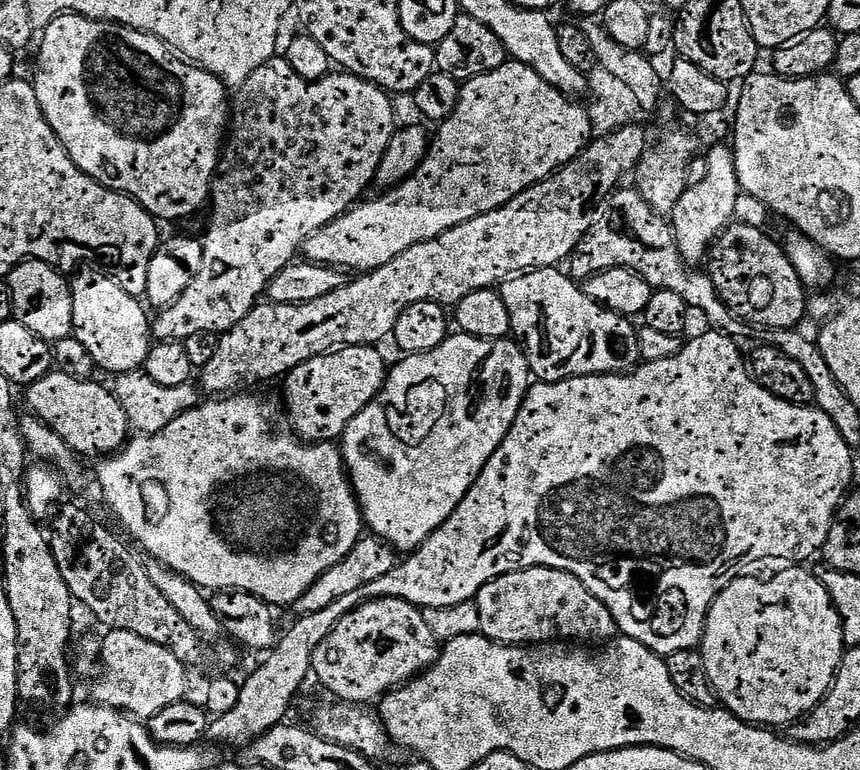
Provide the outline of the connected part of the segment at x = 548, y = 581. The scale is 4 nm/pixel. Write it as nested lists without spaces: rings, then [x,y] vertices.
[[[523,568],[494,578],[476,595],[483,635],[509,646],[539,646],[552,641],[607,642],[617,635],[616,620],[574,574],[557,568]]]

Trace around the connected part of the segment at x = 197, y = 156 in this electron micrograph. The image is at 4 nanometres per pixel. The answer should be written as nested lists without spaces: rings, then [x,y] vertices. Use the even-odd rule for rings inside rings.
[[[59,16],[43,29],[44,41],[40,44],[40,61],[36,64],[34,87],[46,122],[70,154],[70,158],[90,178],[102,186],[113,188],[139,202],[157,221],[184,220],[192,216],[200,207],[209,203],[212,195],[212,181],[215,180],[222,159],[222,149],[226,143],[226,133],[230,128],[230,92],[226,85],[204,68],[181,58],[157,36],[139,32],[133,28],[123,28],[121,24],[109,24],[106,20],[91,20],[85,16]]]

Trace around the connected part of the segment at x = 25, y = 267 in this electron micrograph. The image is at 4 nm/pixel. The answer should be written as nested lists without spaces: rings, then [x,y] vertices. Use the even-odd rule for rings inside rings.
[[[24,260],[6,277],[14,302],[14,319],[22,322],[26,330],[34,330],[38,338],[49,342],[64,340],[73,335],[72,290],[65,273],[41,260]]]

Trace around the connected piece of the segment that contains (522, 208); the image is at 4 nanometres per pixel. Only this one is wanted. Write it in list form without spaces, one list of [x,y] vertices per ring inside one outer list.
[[[629,126],[601,135],[593,139],[577,160],[572,160],[540,184],[527,188],[506,206],[472,218],[470,222],[451,228],[438,238],[412,246],[410,250],[398,254],[398,258],[386,262],[386,266],[349,279],[338,290],[334,290],[334,294],[326,294],[326,298],[308,298],[298,306],[257,303],[250,314],[242,318],[242,322],[221,335],[214,358],[199,369],[199,387],[204,392],[212,392],[208,394],[213,397],[220,398],[225,394],[239,393],[247,389],[244,388],[247,384],[256,384],[259,380],[287,377],[288,373],[302,366],[302,362],[324,356],[335,349],[349,344],[376,346],[381,343],[379,340],[387,341],[396,329],[398,318],[402,318],[405,310],[418,302],[434,300],[445,306],[455,306],[459,300],[471,298],[474,290],[496,288],[525,272],[563,265],[563,260],[565,263],[571,257],[578,242],[582,242],[584,235],[595,226],[597,209],[621,187],[620,179],[637,167],[645,149],[644,132],[640,126]]]

